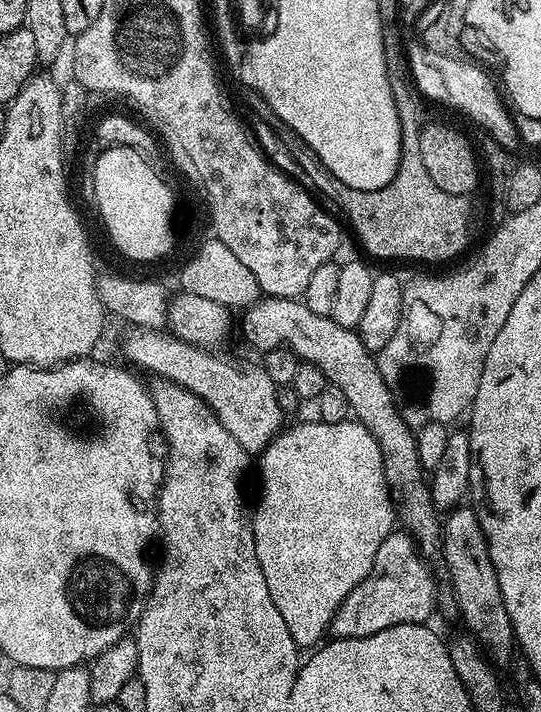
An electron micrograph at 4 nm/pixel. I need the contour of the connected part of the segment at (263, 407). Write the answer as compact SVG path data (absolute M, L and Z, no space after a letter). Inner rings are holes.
M154 328L127 329L120 348L129 360L129 365L138 364L153 372L153 377L169 380L190 390L226 426L226 431L234 437L234 442L242 446L250 454L263 452L265 446L281 431L280 419L285 419L285 412L279 408L275 397L277 385L266 374L259 363L251 364L248 360L231 360L228 356L216 356L215 351L196 348L190 342L182 342L164 330Z

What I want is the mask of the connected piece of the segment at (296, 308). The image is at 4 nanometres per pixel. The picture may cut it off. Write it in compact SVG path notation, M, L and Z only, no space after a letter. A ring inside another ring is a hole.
M261 298L243 316L244 321L241 324L239 321L238 328L244 331L245 342L257 348L257 353L263 354L275 348L291 348L298 359L305 364L318 366L329 384L338 386L338 390L346 394L351 415L366 426L366 430L370 430L378 442L390 491L398 501L398 520L403 531L415 540L421 557L439 557L442 552L442 520L436 505L432 503L430 484L425 479L426 469L420 465L415 431L405 415L396 409L397 401L382 378L377 357L366 350L366 346L362 346L359 331L338 326L331 316L314 314L314 310L306 307L300 298Z

